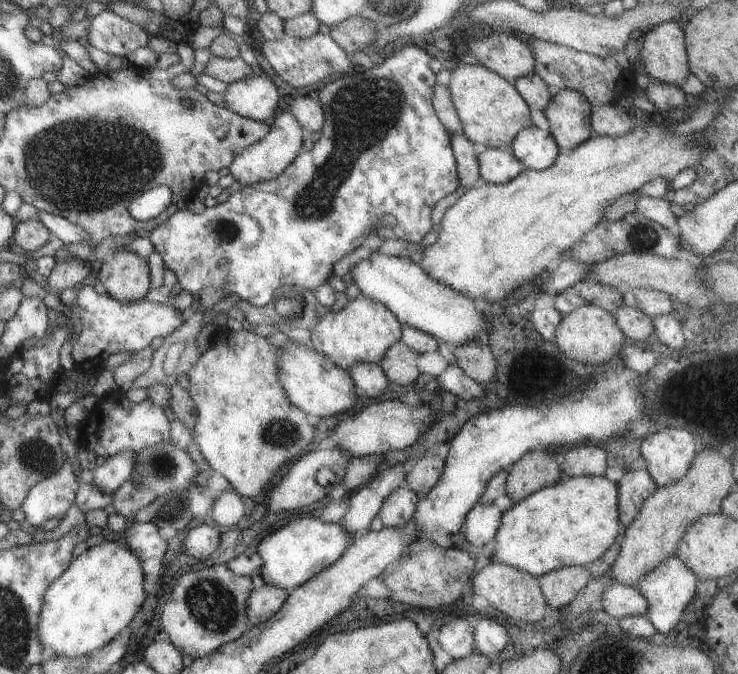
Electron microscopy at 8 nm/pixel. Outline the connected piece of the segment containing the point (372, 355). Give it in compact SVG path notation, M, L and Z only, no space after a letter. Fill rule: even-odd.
M360 293L338 312L327 312L317 317L310 329L310 346L324 354L335 366L347 370L358 362L378 364L385 351L400 340L400 332L400 322L383 304Z

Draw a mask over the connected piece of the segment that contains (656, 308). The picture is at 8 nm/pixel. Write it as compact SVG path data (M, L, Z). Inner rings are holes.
M637 287L622 293L623 305L635 307L644 312L651 320L656 316L674 313L672 300L664 292Z

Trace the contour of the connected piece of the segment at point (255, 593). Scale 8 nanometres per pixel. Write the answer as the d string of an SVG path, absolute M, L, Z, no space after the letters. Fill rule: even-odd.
M263 585L253 589L246 598L245 616L249 626L257 626L275 614L287 598L286 590L271 585Z

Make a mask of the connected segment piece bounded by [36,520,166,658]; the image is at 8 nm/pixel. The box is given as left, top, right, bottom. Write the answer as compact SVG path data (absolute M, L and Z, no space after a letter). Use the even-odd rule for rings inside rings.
M133 520L121 541L109 537L89 547L55 578L44 592L36 624L44 655L67 658L88 655L126 628L133 615L147 602L139 563L165 554L166 542L159 537L157 529L151 521Z

